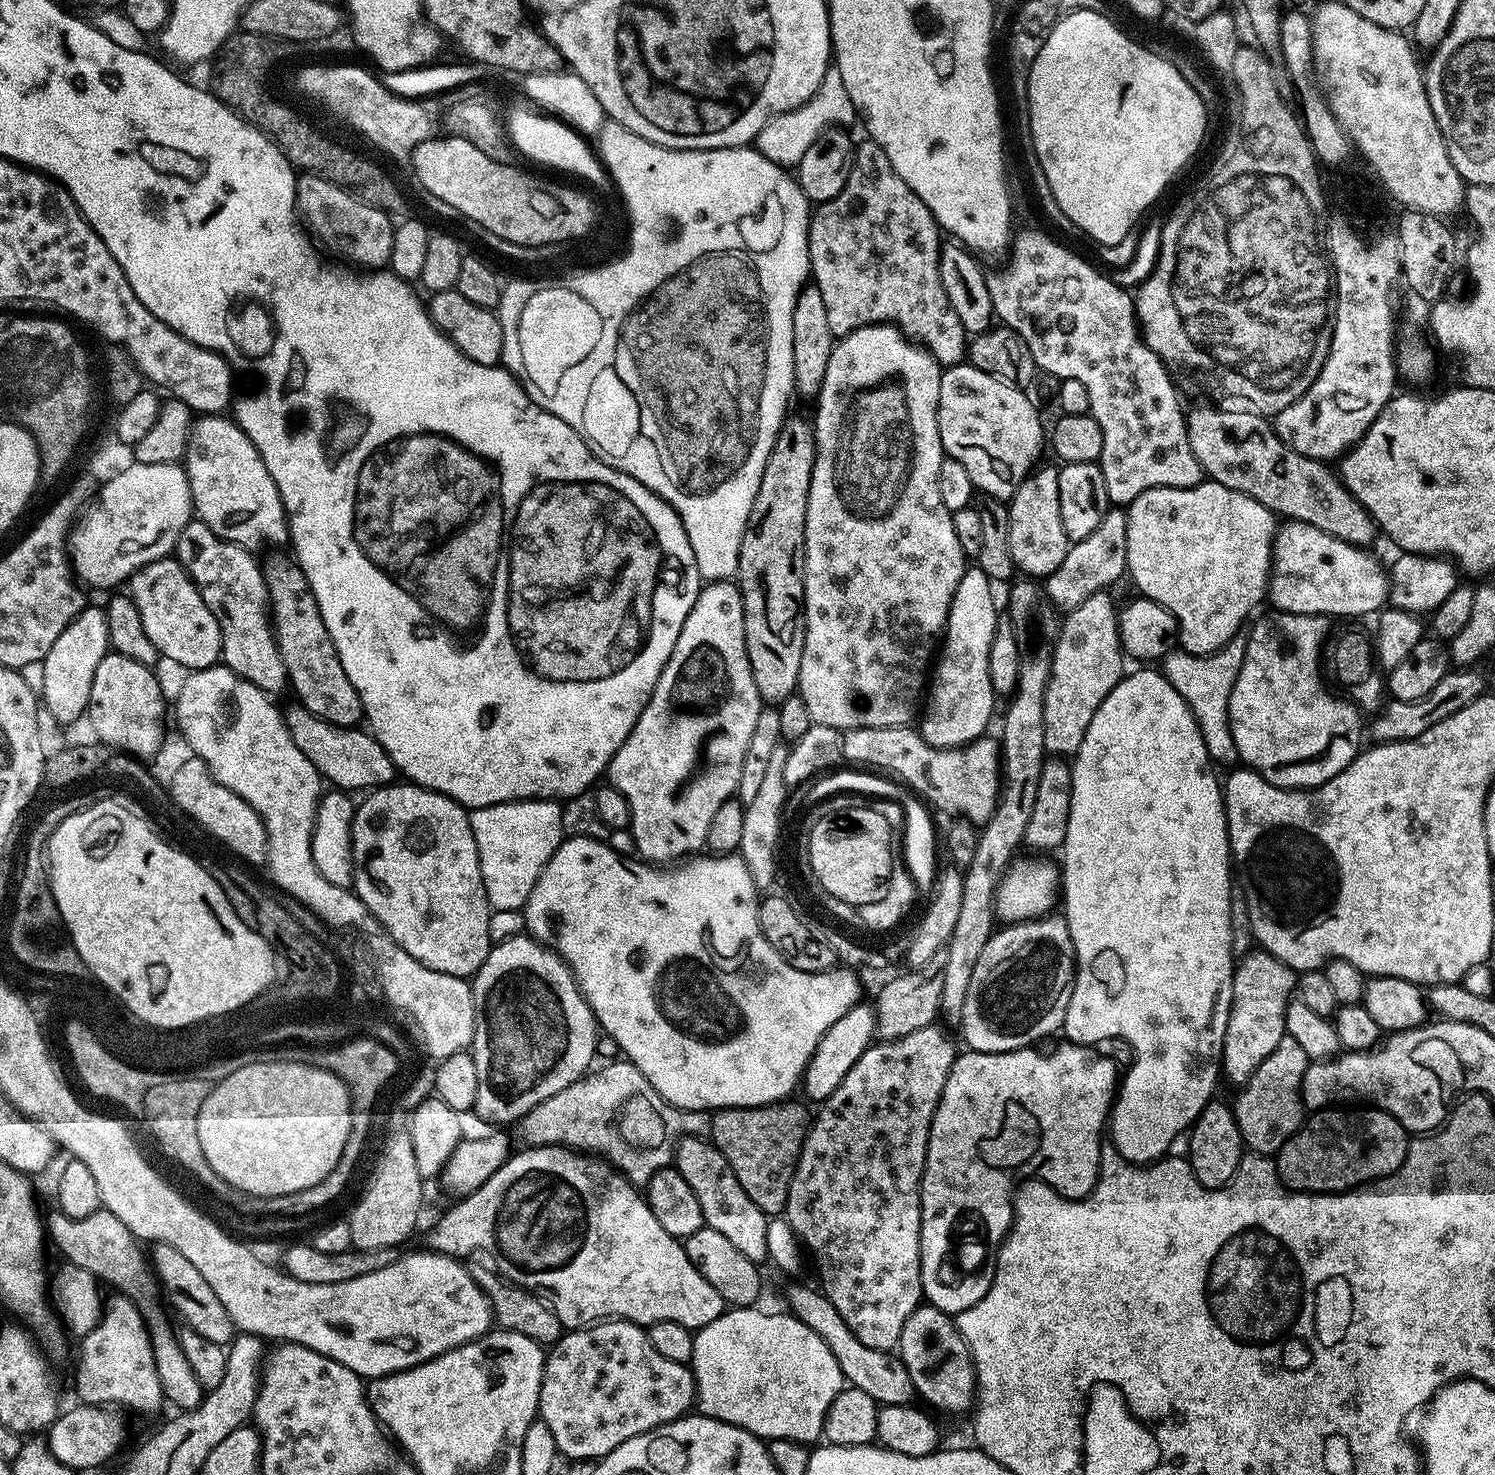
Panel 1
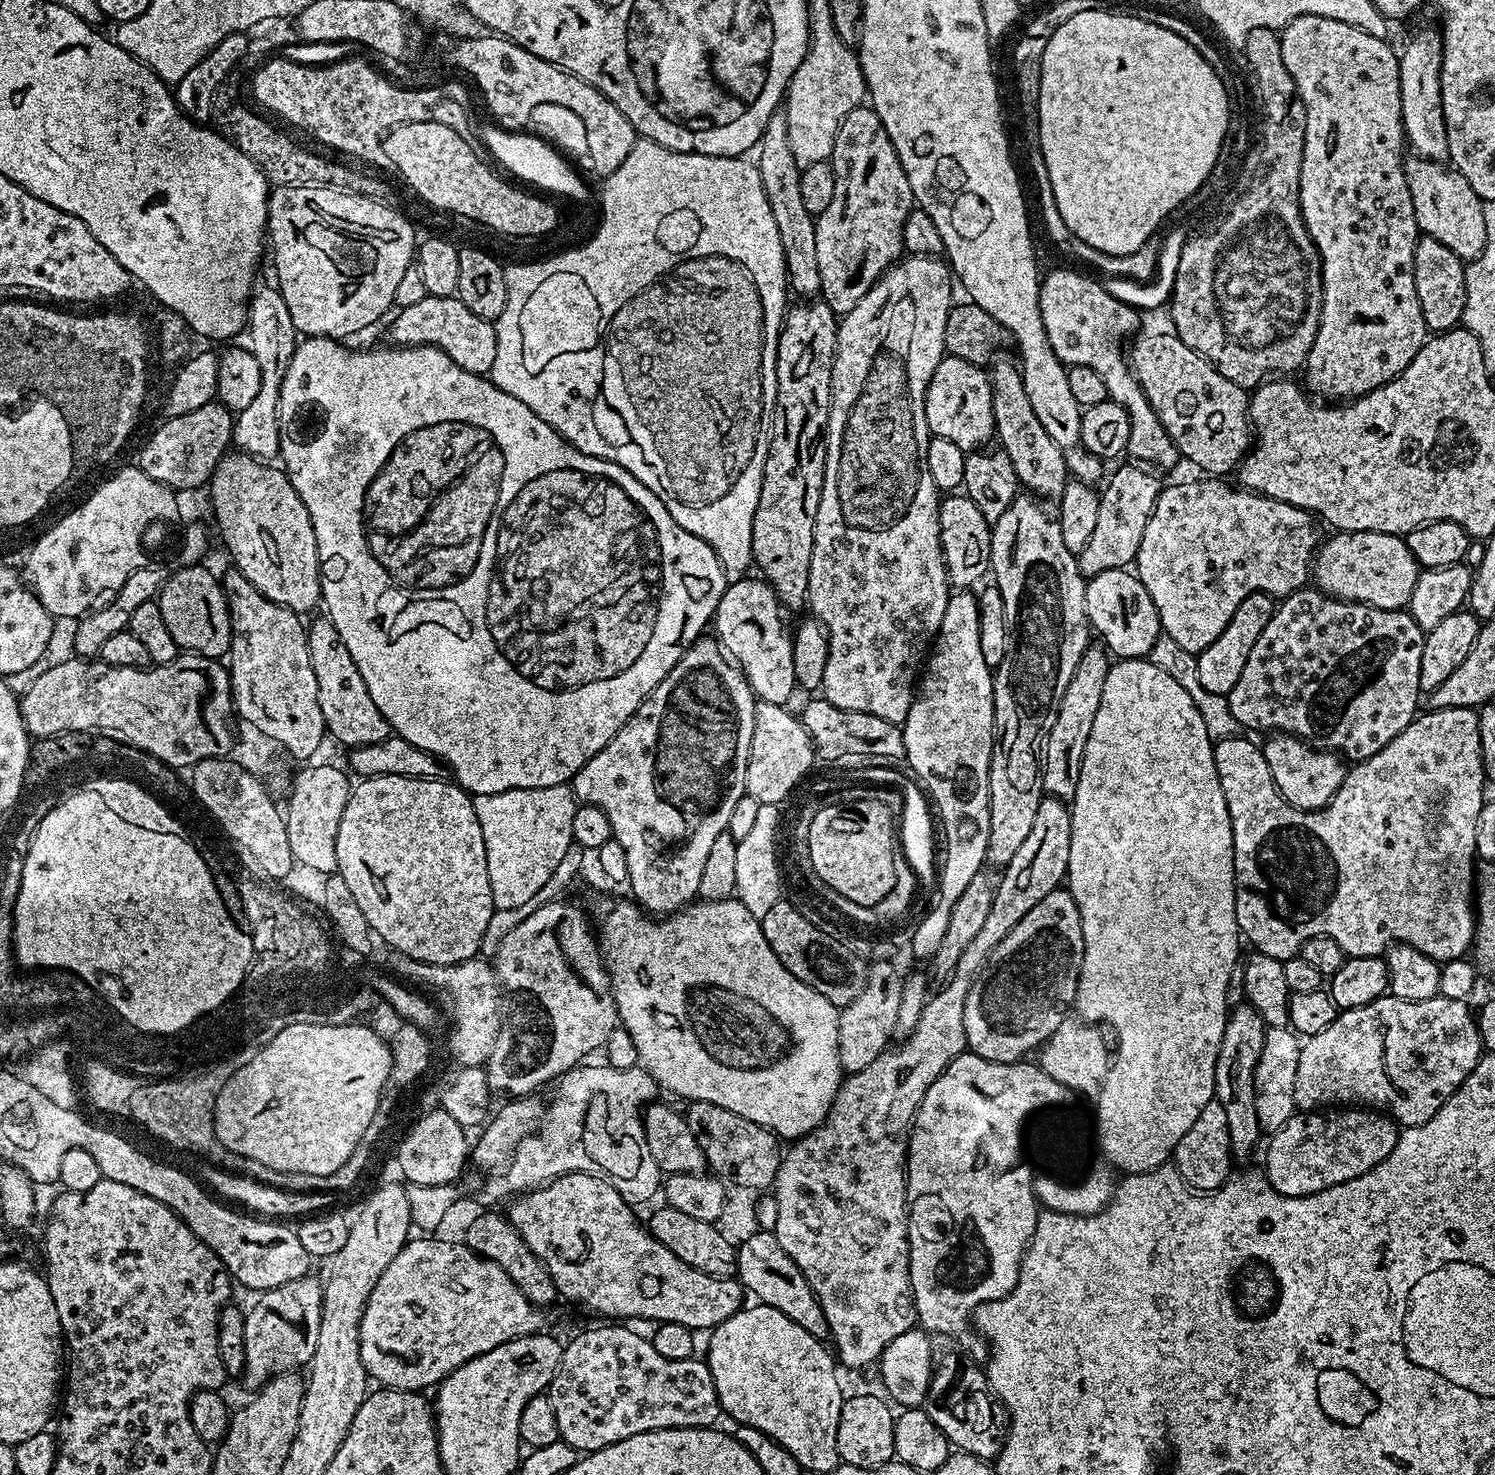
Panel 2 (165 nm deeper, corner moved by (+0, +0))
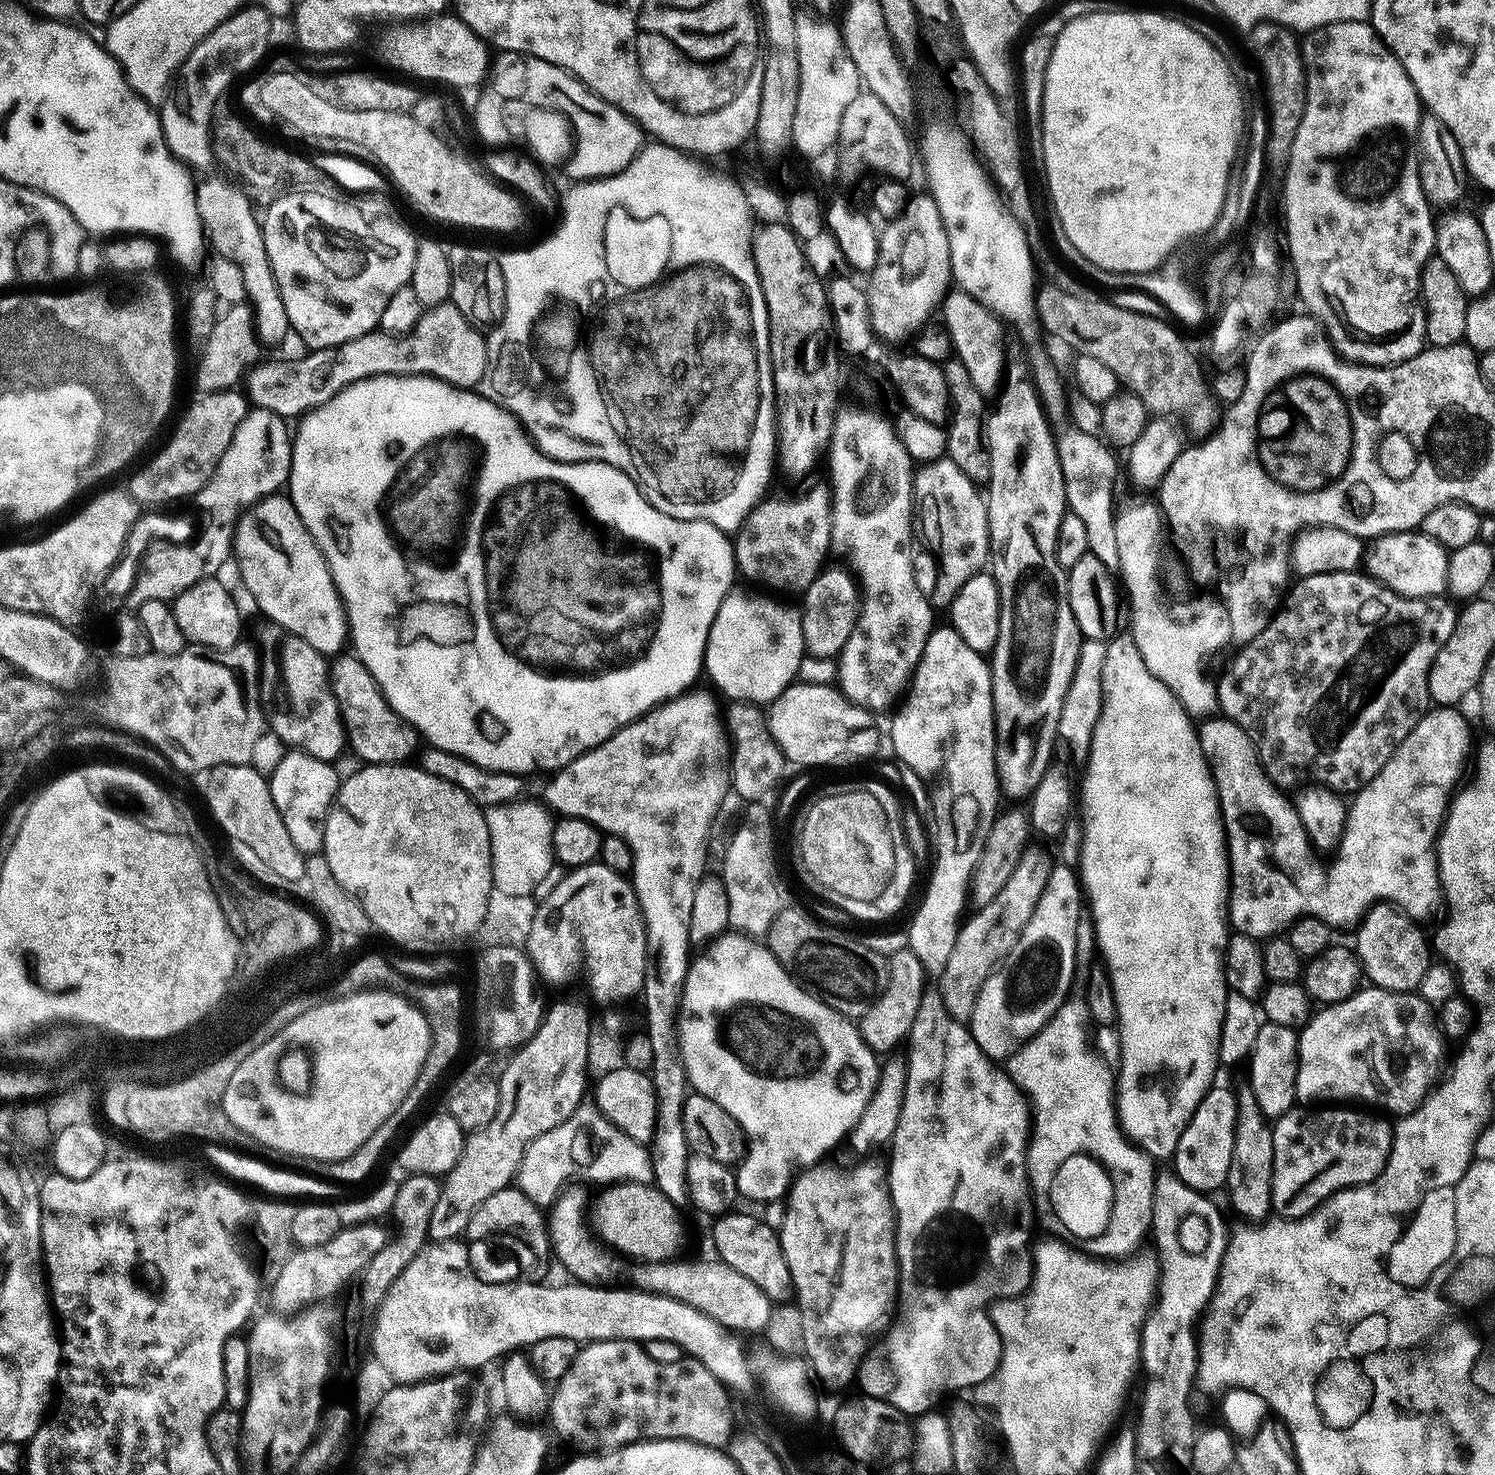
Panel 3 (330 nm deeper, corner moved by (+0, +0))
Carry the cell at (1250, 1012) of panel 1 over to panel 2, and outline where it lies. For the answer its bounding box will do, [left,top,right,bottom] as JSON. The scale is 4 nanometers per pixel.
[1214,1002,1268,1161]

